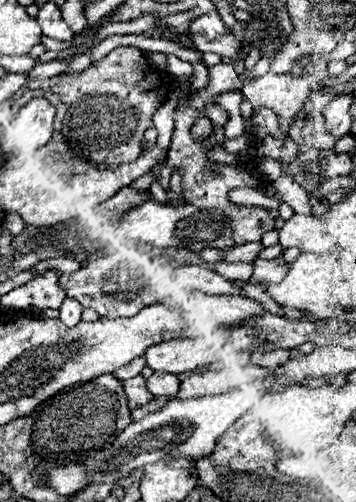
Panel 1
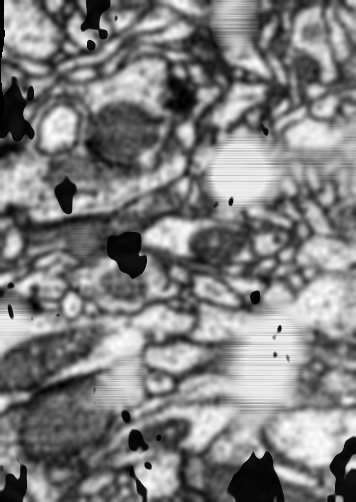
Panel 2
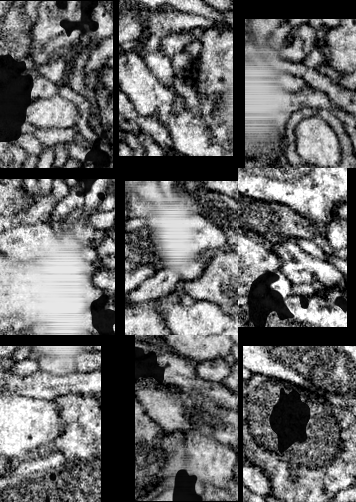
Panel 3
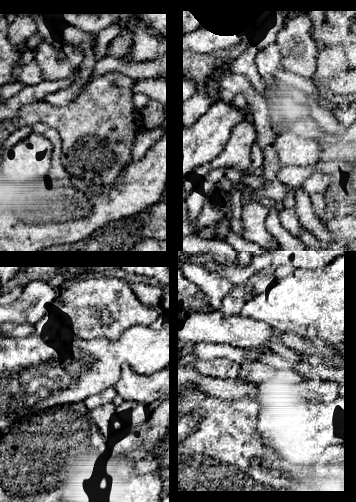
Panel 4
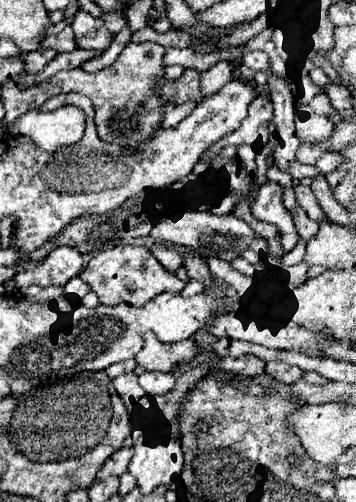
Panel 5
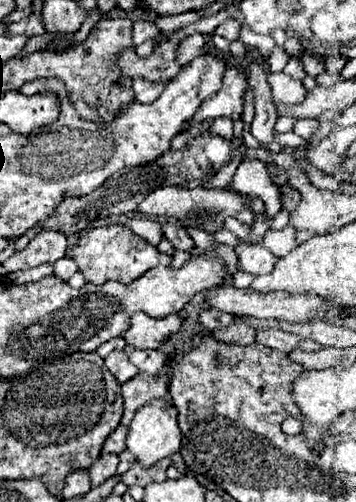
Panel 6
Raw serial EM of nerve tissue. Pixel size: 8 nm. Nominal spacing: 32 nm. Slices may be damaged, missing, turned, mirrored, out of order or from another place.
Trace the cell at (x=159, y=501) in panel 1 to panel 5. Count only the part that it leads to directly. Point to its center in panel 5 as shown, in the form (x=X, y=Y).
(x=157, y=463)

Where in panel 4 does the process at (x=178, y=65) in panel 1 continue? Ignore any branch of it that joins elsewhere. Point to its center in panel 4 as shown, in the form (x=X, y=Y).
(x=161, y=91)

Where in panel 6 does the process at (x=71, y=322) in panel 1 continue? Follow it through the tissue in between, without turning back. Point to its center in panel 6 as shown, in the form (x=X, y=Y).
(x=64, y=270)

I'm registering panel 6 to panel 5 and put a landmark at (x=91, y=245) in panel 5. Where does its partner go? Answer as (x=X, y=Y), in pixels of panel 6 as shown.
(x=76, y=226)

